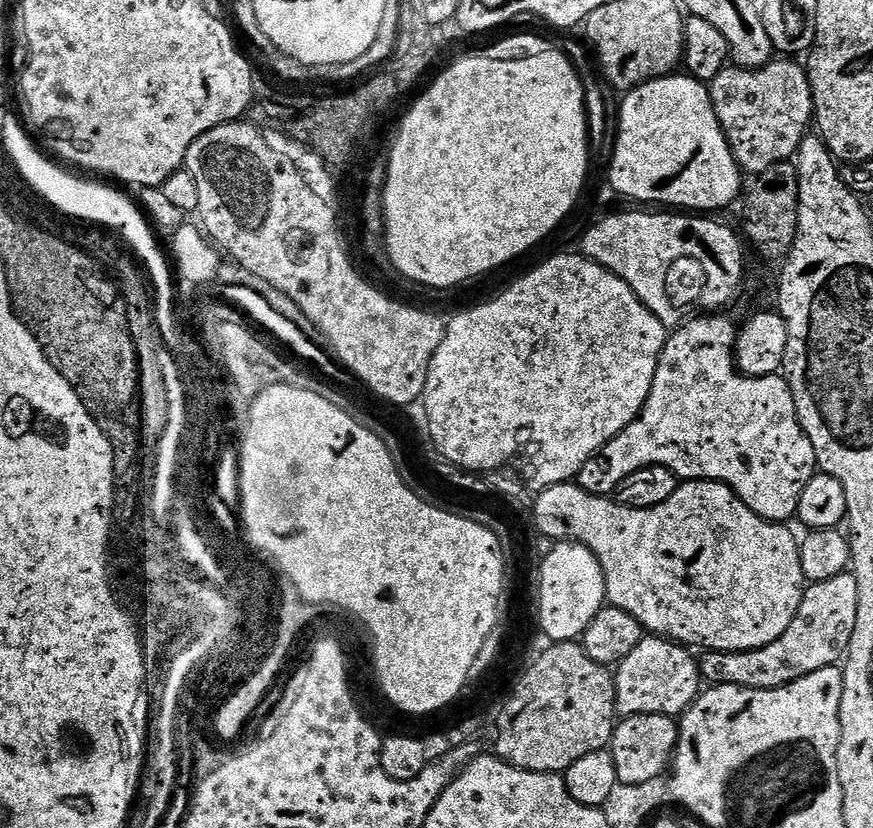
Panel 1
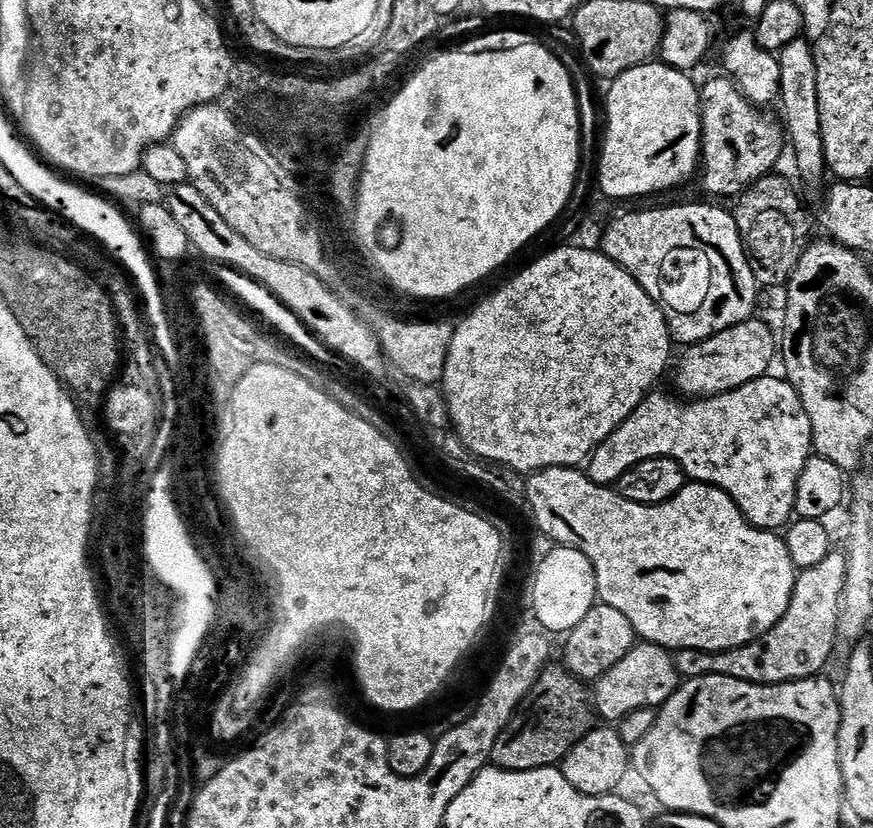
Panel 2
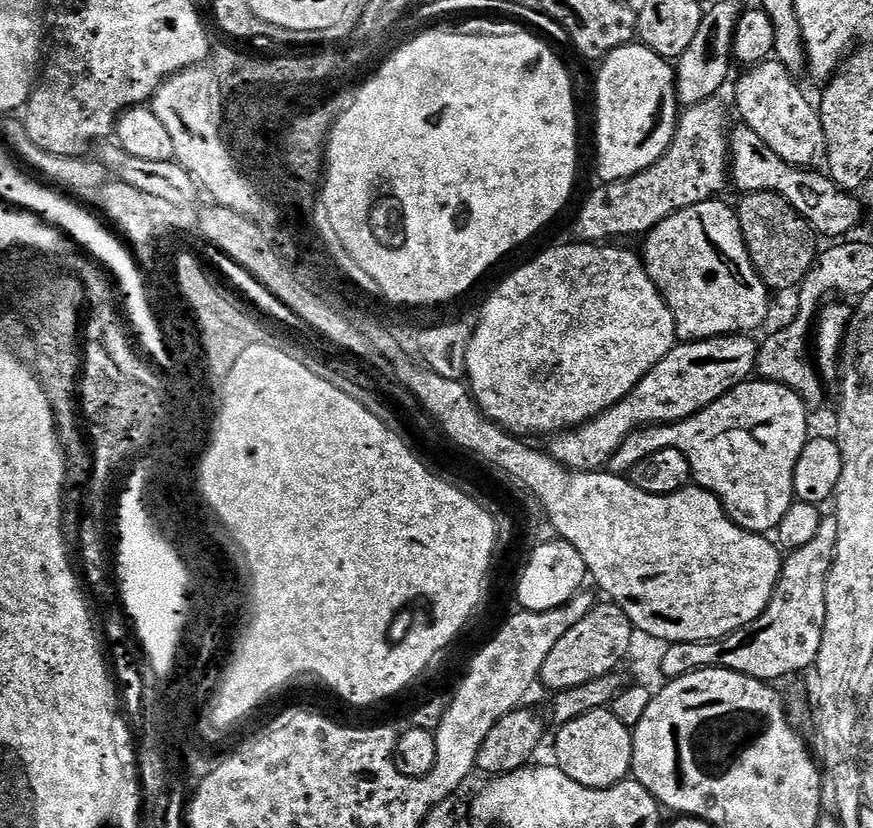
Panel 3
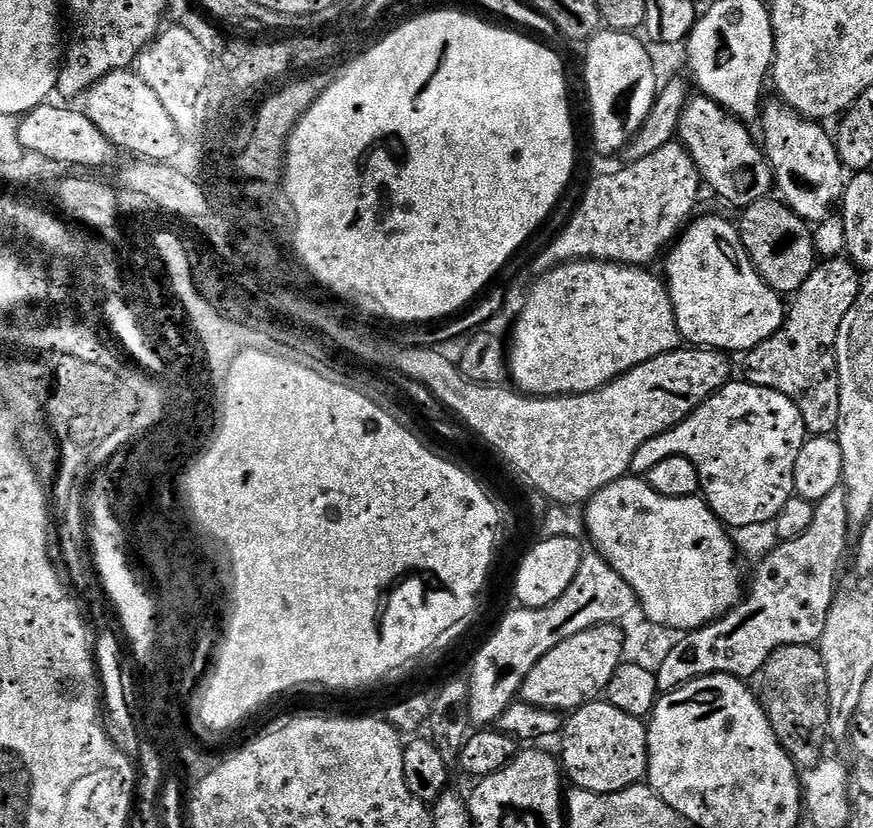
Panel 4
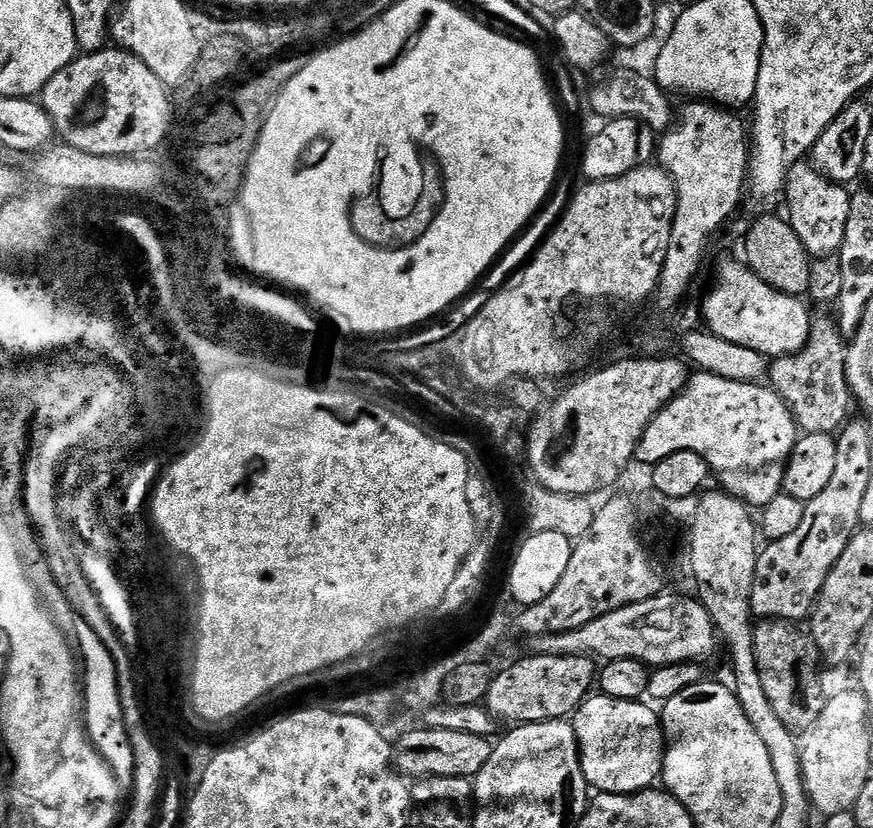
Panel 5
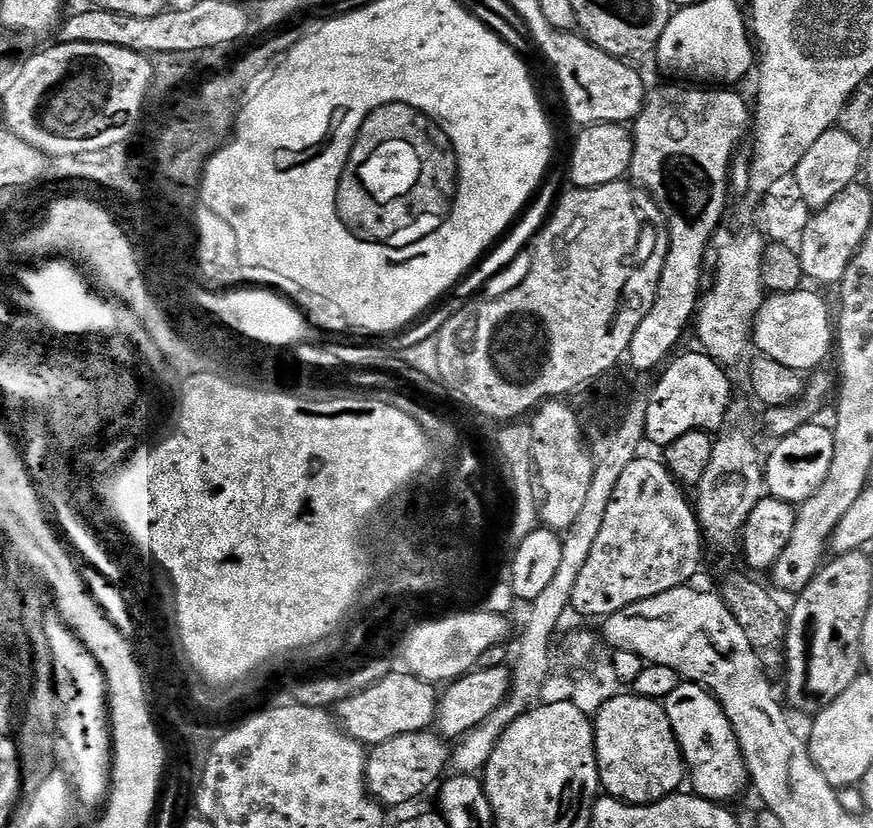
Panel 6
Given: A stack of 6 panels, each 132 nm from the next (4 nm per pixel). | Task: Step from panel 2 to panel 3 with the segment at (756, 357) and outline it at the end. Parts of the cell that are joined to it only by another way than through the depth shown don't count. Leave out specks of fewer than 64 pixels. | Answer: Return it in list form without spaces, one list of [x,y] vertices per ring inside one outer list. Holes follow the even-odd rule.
[[[733,334],[677,343],[670,354],[666,354],[658,366],[651,368],[646,378],[642,378],[626,398],[622,398],[622,402],[610,406],[610,410],[598,414],[579,428],[551,437],[551,456],[574,472],[601,471],[632,432],[690,418],[749,379],[756,370],[758,351],[757,341],[752,339],[748,334]]]

